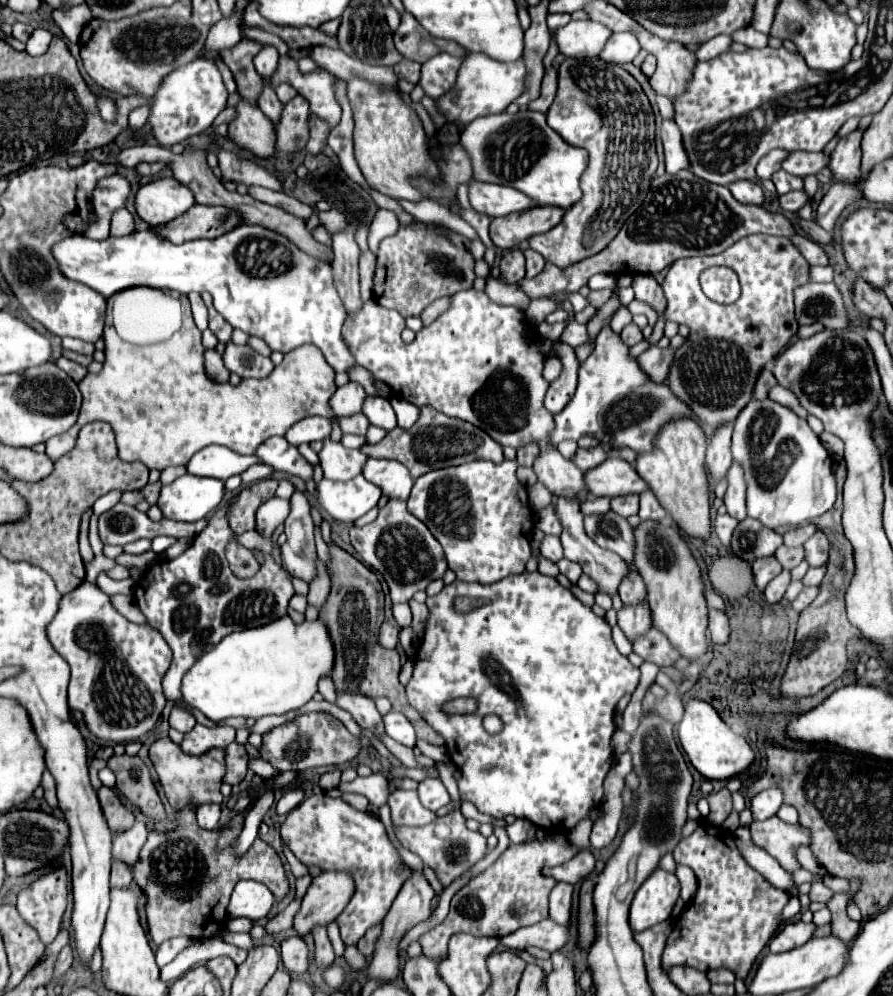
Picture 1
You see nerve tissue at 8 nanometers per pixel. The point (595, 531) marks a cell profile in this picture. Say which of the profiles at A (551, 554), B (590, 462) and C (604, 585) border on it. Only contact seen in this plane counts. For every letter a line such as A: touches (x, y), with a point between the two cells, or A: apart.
A: apart
B: apart
C: touches (604, 547)

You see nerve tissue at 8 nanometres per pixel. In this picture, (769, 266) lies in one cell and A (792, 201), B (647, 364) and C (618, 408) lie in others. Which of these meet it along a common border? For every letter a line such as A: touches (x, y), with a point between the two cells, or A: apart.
A: apart
B: touches (671, 364)
C: touches (680, 399)

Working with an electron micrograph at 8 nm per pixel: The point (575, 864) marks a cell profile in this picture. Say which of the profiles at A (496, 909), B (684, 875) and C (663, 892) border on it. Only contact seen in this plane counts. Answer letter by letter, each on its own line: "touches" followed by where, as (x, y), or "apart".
A: touches (560, 864)
B: apart
C: apart

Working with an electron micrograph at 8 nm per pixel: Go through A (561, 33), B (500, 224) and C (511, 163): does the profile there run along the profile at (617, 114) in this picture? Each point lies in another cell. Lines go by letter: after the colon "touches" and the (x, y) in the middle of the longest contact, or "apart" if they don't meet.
A: touches (582, 58)
B: touches (549, 229)
C: touches (575, 146)

